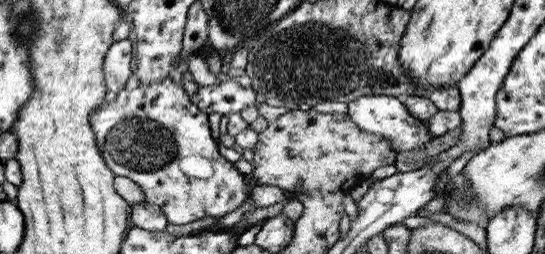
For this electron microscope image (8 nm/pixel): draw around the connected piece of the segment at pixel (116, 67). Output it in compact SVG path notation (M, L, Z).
M129 39L114 41L105 54L105 78L108 81L106 101L113 101L128 82L131 74L130 60L132 60L132 42Z

